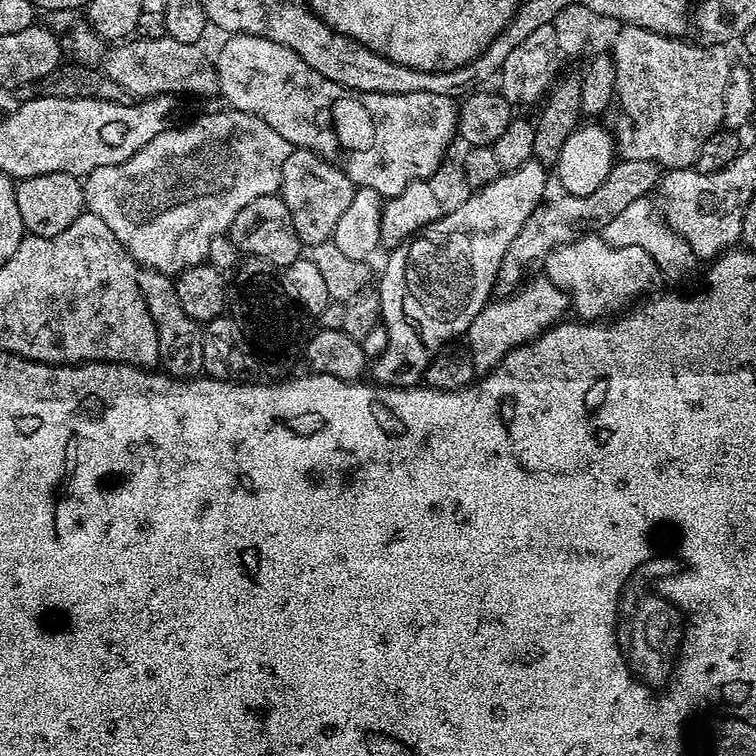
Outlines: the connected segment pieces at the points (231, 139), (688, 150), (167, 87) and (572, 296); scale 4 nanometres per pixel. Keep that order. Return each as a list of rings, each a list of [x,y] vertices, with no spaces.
[[[235,110],[223,111],[212,112],[209,116],[200,116],[197,120],[182,125],[181,128],[170,126],[165,132],[158,134],[158,138],[150,138],[150,142],[146,142],[146,146],[142,146],[142,150],[138,150],[138,154],[126,158],[126,162],[114,166],[98,166],[98,170],[83,177],[85,209],[93,212],[98,218],[102,218],[102,222],[106,222],[106,226],[110,226],[114,238],[118,238],[118,242],[122,242],[122,246],[137,265],[145,268],[156,268],[159,272],[175,277],[177,274],[185,272],[187,268],[205,263],[208,259],[210,242],[214,242],[214,238],[227,233],[238,214],[238,210],[242,210],[242,206],[250,206],[250,202],[254,202],[254,198],[259,196],[275,196],[279,193],[282,182],[282,162],[286,162],[286,158],[291,154],[292,145],[286,142],[286,138],[282,138],[282,134],[278,134],[278,130],[274,130],[269,124],[262,122],[262,118]]]
[[[625,24],[618,30],[618,38],[611,46],[610,55],[614,64],[616,79],[615,103],[620,103],[620,109],[616,112],[616,121],[610,124],[611,131],[614,133],[616,151],[625,160],[645,160],[646,162],[659,165],[661,169],[671,170],[674,168],[690,168],[695,165],[698,154],[702,150],[702,142],[710,138],[710,134],[721,131],[725,123],[724,103],[726,102],[726,82],[730,82],[730,74],[734,67],[734,61],[728,57],[729,49],[722,44],[701,44],[691,42],[687,44],[687,39],[663,36],[657,32],[651,32],[645,28],[639,28],[633,24]]]
[[[128,38],[105,51],[102,70],[132,98],[149,96],[216,96],[220,90],[216,65],[200,44],[174,42],[174,38]]]
[[[598,234],[579,235],[569,244],[553,249],[542,263],[543,275],[567,294],[574,312],[576,308],[580,315],[577,317],[584,322],[615,317],[633,302],[647,297],[655,289],[652,287],[662,280],[660,268],[642,246],[633,243],[627,248],[624,244],[607,244],[602,237],[594,235]]]

